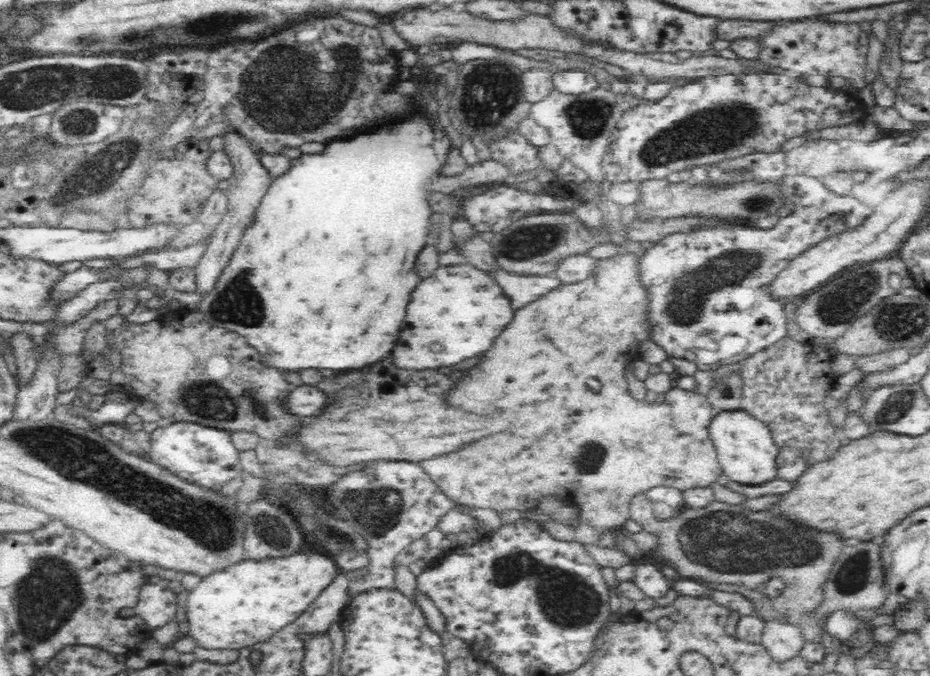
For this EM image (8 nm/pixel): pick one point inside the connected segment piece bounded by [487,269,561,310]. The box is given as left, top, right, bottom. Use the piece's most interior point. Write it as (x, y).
(521, 290)

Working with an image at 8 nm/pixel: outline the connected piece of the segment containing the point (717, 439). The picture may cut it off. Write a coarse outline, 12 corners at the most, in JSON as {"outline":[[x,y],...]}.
{"outline":[[744,410],[716,413],[710,439],[725,480],[778,479],[780,447]]}

